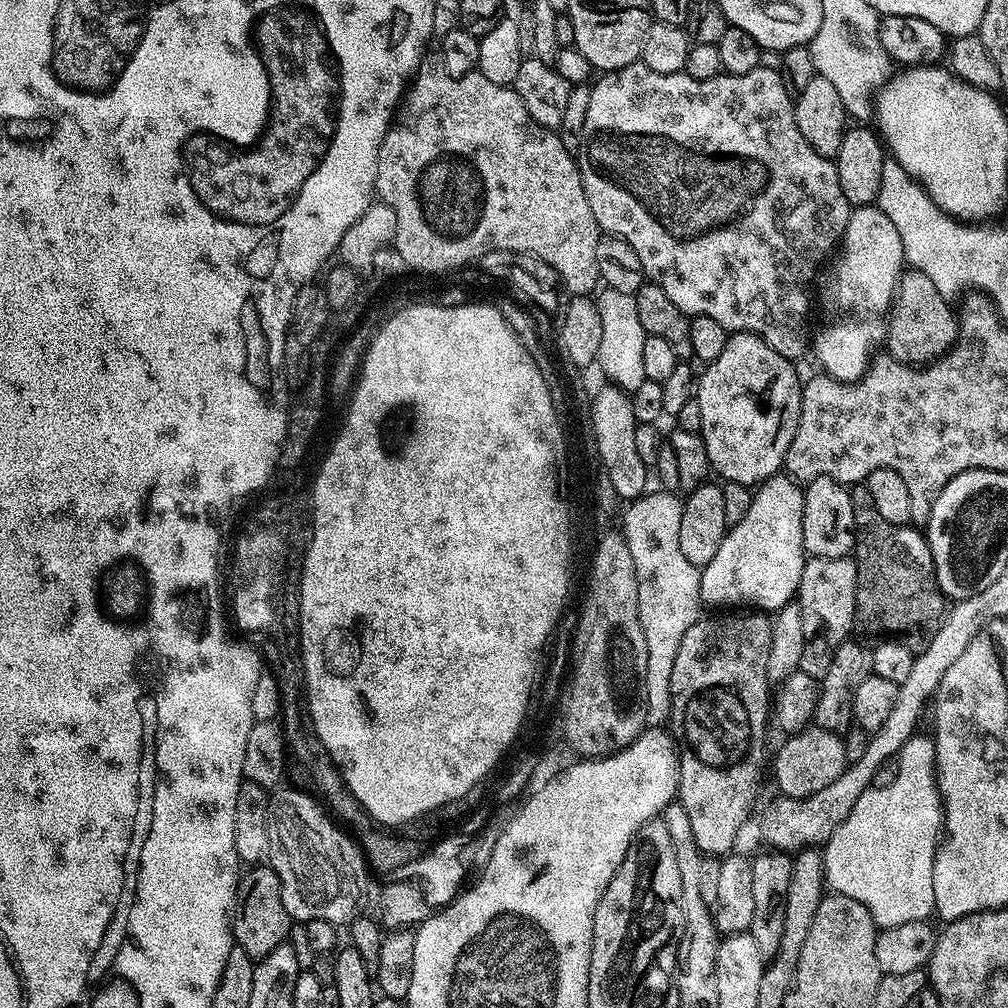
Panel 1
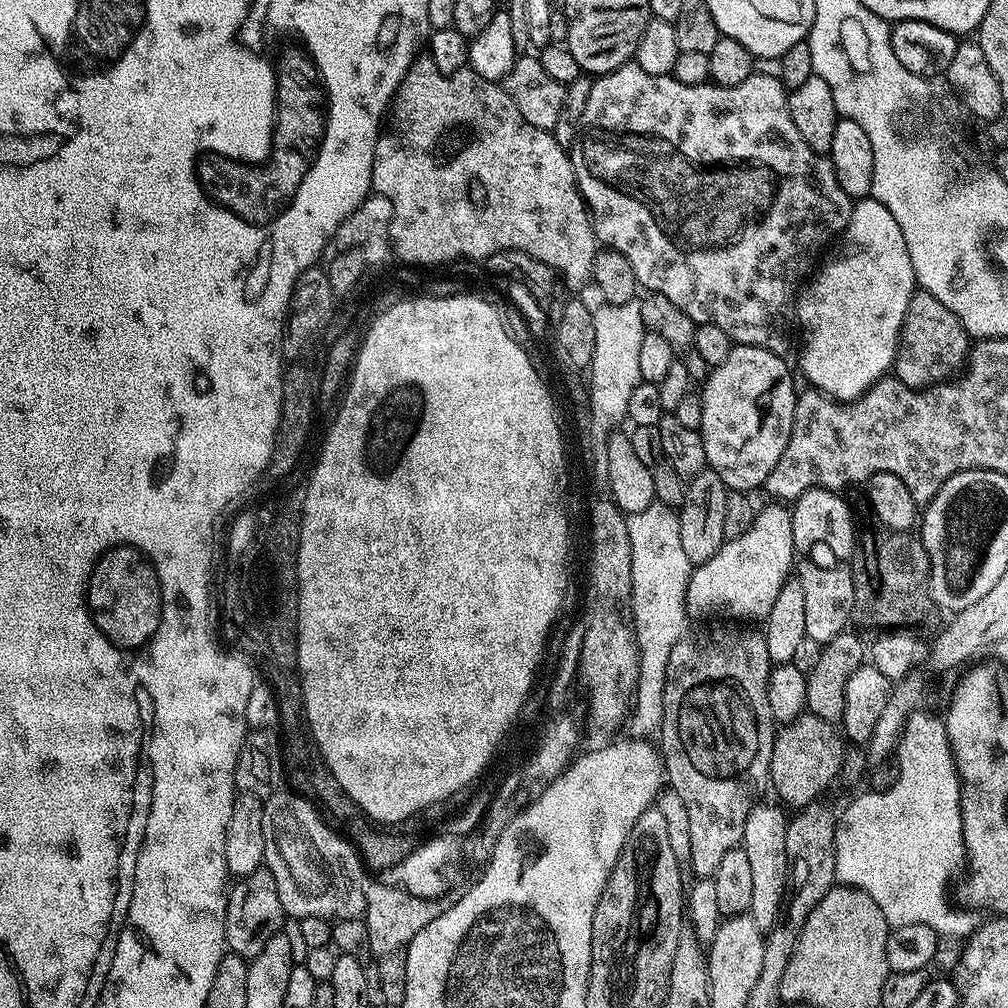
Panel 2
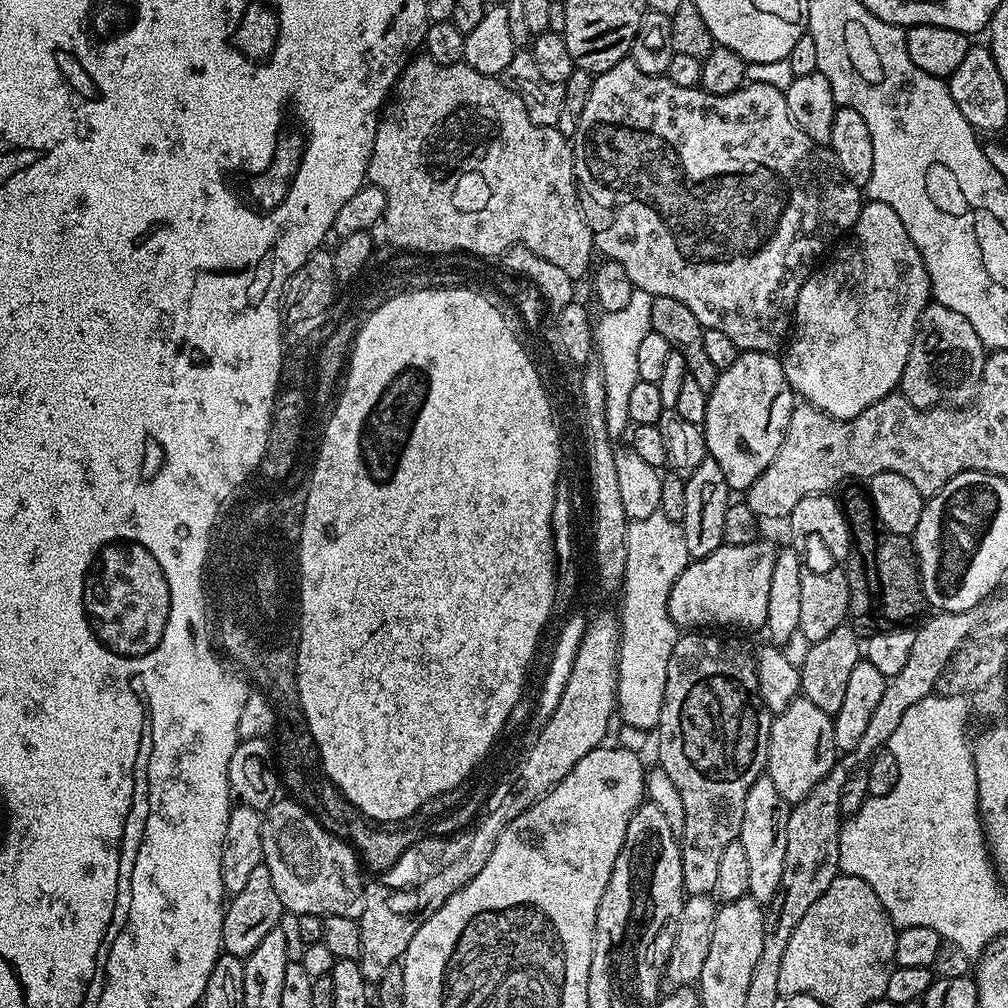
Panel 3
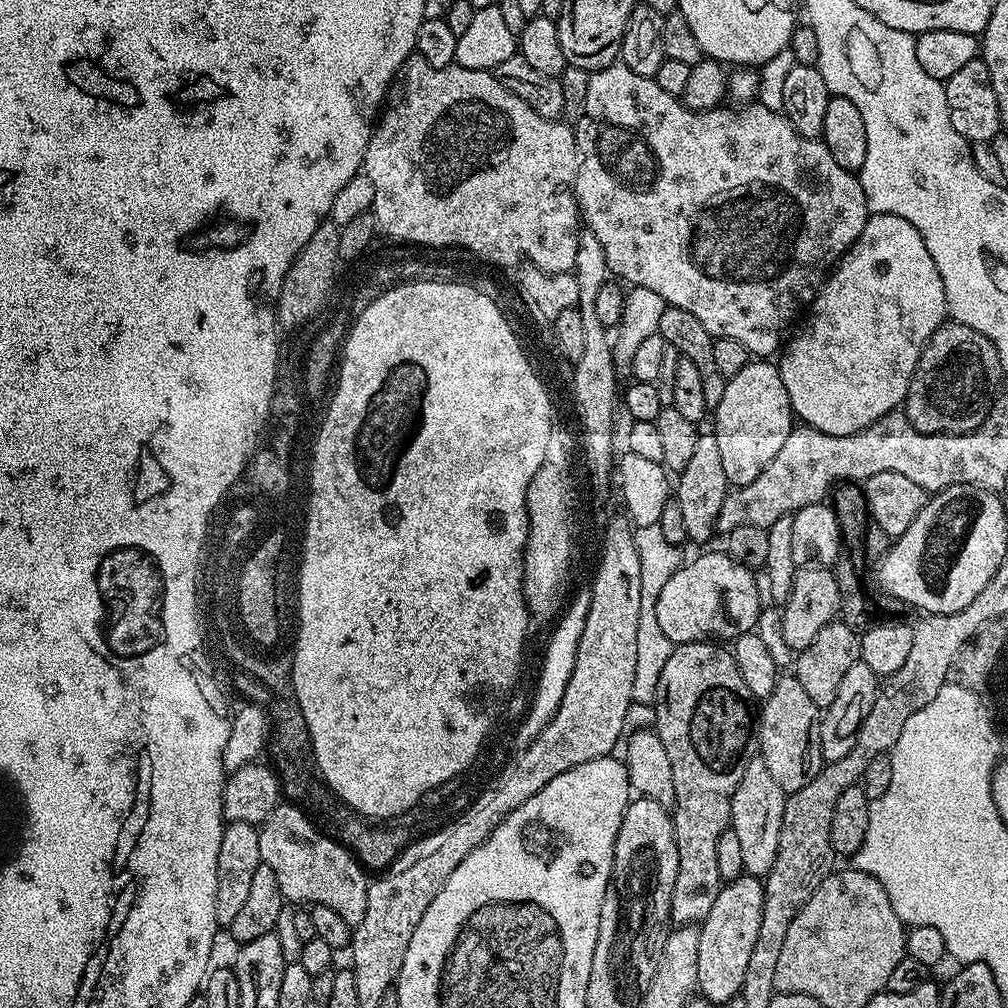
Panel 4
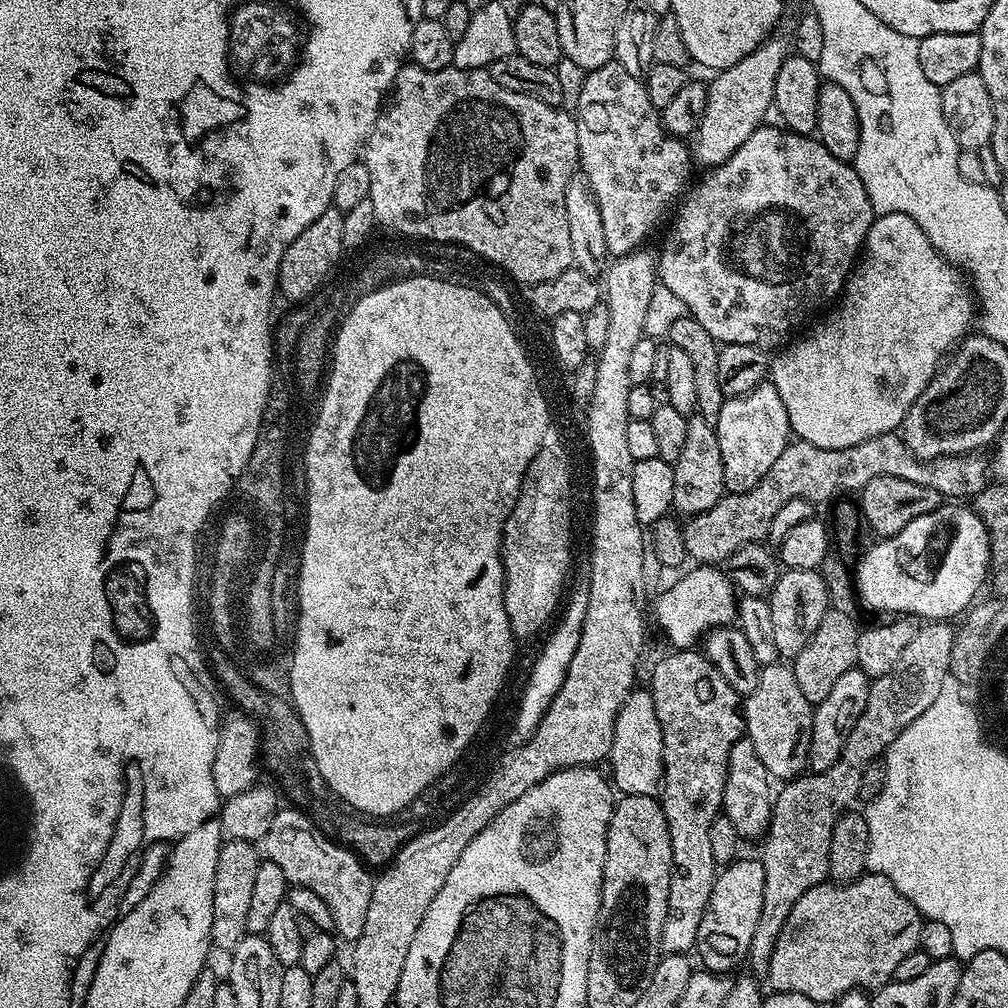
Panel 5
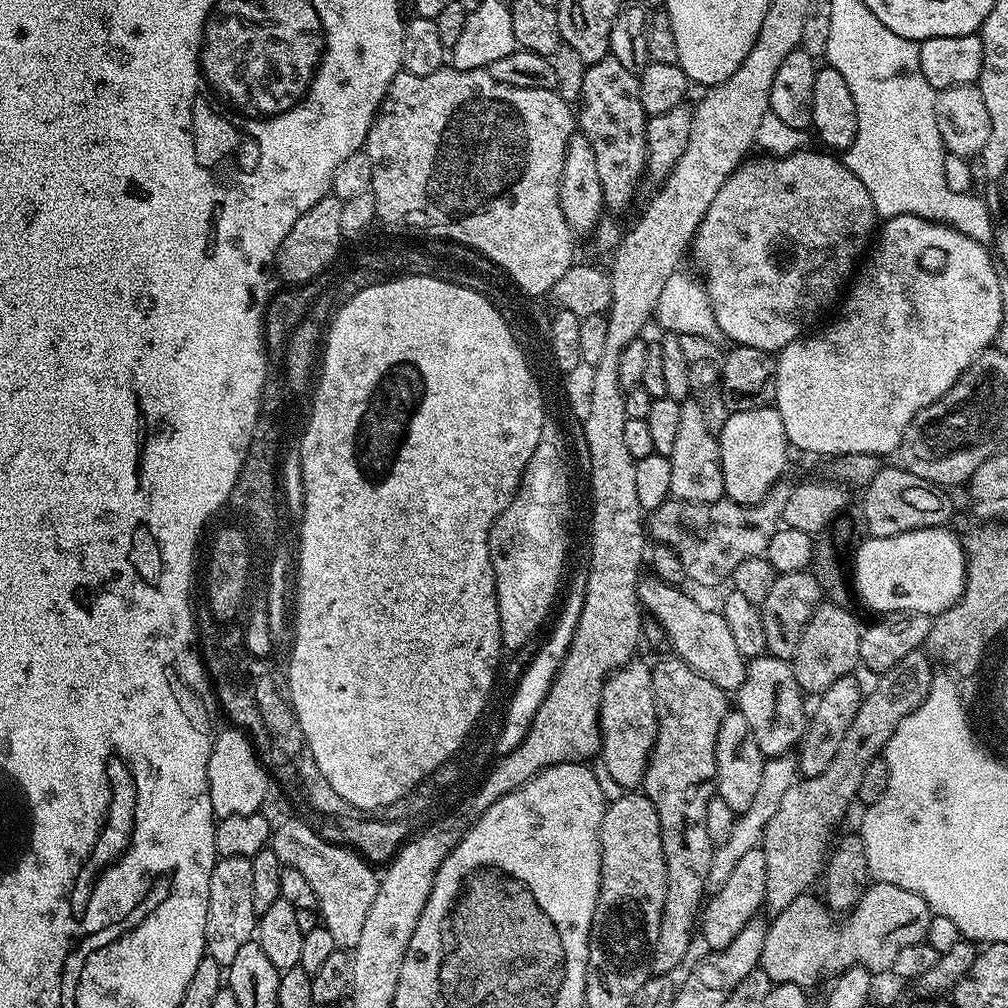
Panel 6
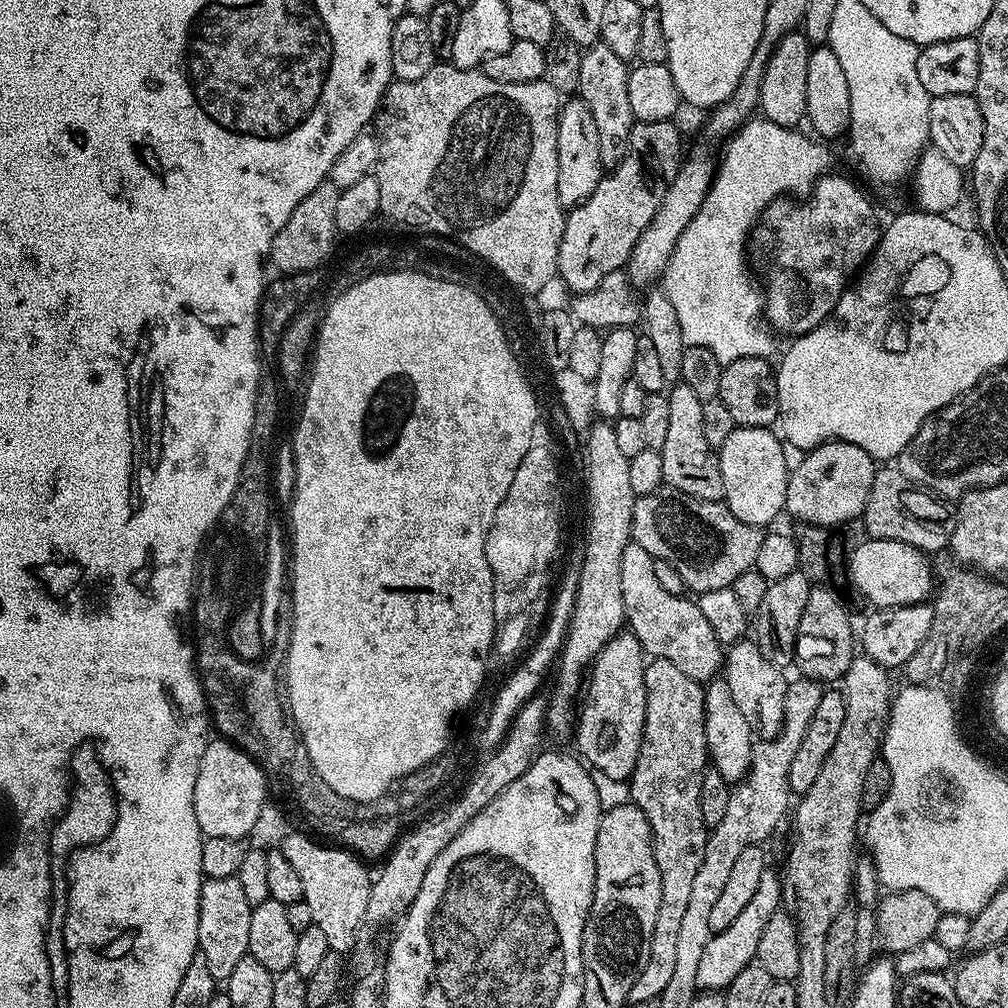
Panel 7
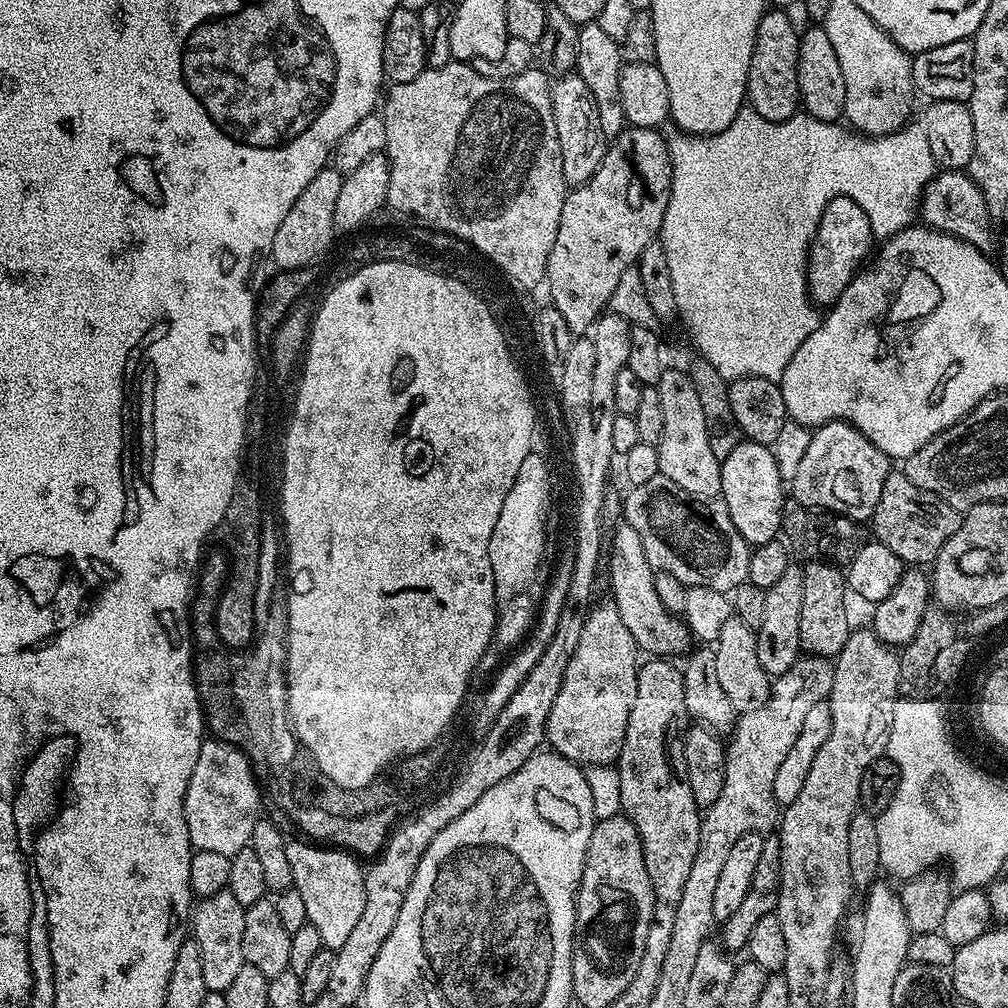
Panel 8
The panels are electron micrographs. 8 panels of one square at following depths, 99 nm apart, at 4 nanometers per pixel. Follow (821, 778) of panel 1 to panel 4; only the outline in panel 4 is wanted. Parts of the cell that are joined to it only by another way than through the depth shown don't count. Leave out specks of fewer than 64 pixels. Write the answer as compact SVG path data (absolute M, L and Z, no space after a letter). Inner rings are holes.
M784 674L777 679L774 690L762 701L758 712L758 752L766 762L766 770L778 782L785 794L802 790L822 767L820 759L820 726L821 709L810 702L802 682L795 674ZM788 675L788 676L784 676ZM760 740L760 748L759 748Z

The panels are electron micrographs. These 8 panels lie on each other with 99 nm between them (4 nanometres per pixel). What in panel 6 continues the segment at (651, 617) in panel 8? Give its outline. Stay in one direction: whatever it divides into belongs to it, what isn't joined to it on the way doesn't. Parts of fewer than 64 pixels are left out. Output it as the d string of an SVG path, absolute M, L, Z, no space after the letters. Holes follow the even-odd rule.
M651 574L645 575L636 586L640 607L664 627L677 657L689 664L700 676L705 676L726 694L735 693L744 681L746 657L738 650L734 634L719 611L707 612L696 600L680 593L679 587L662 582Z

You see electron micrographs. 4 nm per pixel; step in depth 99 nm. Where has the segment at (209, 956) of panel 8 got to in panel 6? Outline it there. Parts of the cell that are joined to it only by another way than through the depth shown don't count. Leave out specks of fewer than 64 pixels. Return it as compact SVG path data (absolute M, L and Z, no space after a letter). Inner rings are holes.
M221 856L210 874L210 898L206 910L207 955L222 966L234 962L238 950L253 939L258 913L254 910L254 876L250 874L251 859L247 856Z

